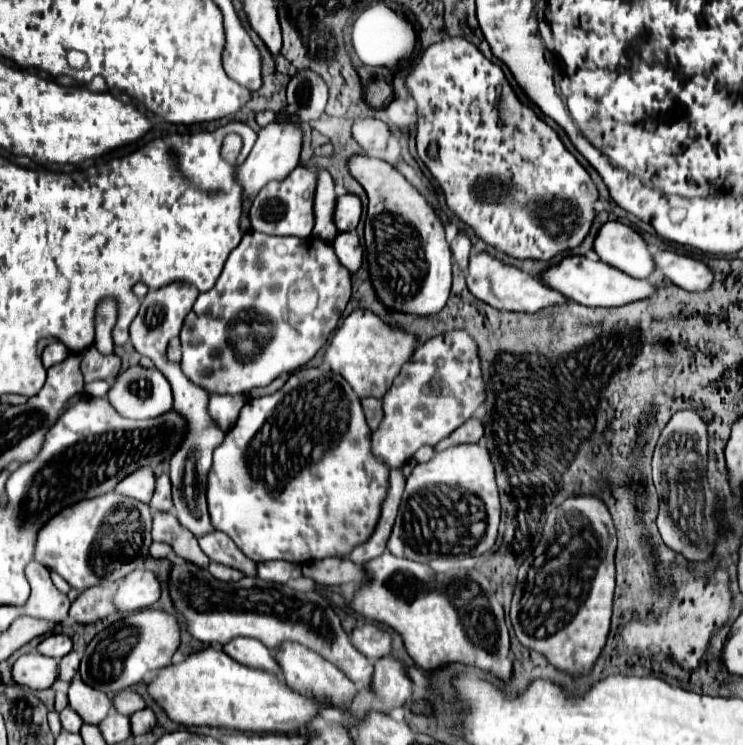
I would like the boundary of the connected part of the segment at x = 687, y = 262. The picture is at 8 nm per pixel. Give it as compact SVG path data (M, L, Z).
M658 252L654 258L656 258L658 270L682 290L706 292L712 288L714 272L702 260L694 262L694 258L688 258L676 252Z

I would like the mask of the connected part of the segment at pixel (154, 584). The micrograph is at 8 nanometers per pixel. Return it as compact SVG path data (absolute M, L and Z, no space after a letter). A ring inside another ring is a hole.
M134 570L118 582L114 606L118 612L138 612L150 608L160 598L160 584L152 572Z

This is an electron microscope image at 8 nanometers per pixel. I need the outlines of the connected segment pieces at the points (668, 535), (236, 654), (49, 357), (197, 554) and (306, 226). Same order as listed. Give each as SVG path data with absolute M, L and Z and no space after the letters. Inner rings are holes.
M682 410L676 412L662 430L652 458L652 478L660 496L658 530L666 546L692 562L708 560L716 542L716 498L706 480L706 452L706 424L694 410Z
M232 638L222 648L230 658L236 662L242 662L246 666L256 666L260 670L272 670L274 674L280 674L280 668L276 666L276 660L272 658L272 652L254 638Z
M52 342L42 352L42 364L44 364L44 368L50 368L50 366L62 362L66 356L68 356L68 348L62 342Z
M154 512L152 516L152 540L166 542L174 548L180 558L198 562L198 566L208 566L206 554L200 550L196 536L186 530L172 512Z
M296 166L284 182L270 182L254 200L250 208L250 222L252 230L272 236L296 236L308 238L314 226L314 188L316 188L316 174L304 166Z

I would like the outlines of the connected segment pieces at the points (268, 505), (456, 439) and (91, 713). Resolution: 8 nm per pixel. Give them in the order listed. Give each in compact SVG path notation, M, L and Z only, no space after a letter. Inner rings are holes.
M300 368L292 372L286 384L278 392L256 398L256 400L248 400L244 404L244 410L240 412L240 418L236 420L236 426L230 430L230 434L226 434L224 442L214 450L214 464L208 472L208 488L206 488L212 526L216 530L226 532L236 542L236 546L244 550L244 554L254 562L288 560L288 562L304 564L308 560L350 554L354 546L358 546L360 542L366 542L368 536L372 534L376 526L376 518L380 516L380 504L384 500L384 494L388 492L388 468L382 462L376 462L376 458L372 458L372 452L368 450L370 434L372 432L368 430L368 424L364 422L360 398L354 394L348 382L344 382L344 378L340 378L338 374L326 368Z
M470 418L468 422L464 422L460 428L456 428L448 438L444 438L444 442L434 446L434 452L442 452L450 446L458 446L458 444L476 444L480 440L480 420Z
M74 678L70 684L68 700L70 700L70 706L84 718L84 722L94 726L98 726L114 710L112 700L104 692L88 688L78 678Z

